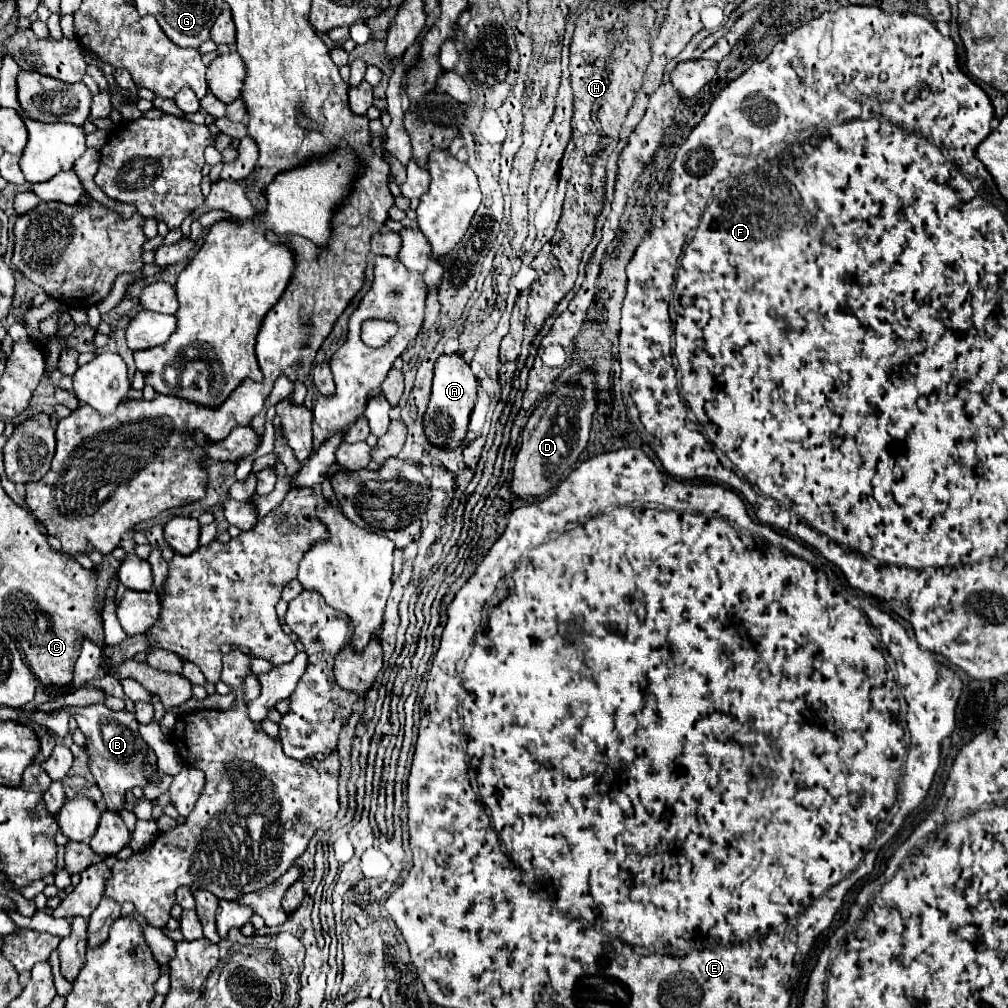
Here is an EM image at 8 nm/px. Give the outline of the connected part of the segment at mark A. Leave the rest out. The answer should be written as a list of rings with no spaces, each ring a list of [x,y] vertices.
[[[442,354],[434,366],[434,384],[428,410],[424,414],[424,430],[432,444],[442,448],[458,448],[468,432],[468,418],[476,402],[478,380],[460,354]]]

